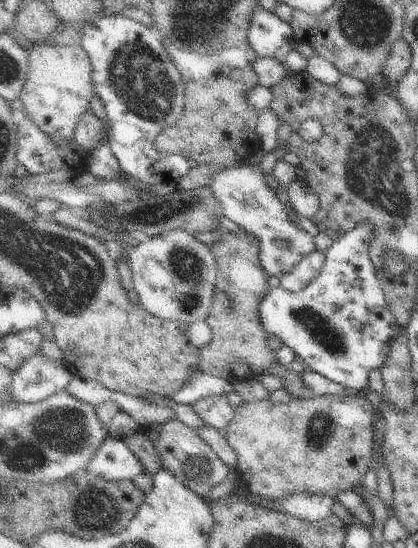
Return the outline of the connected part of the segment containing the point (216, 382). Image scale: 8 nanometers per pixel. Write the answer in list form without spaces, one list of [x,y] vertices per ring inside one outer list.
[[[197,370],[191,382],[181,389],[171,400],[176,404],[189,404],[195,406],[199,400],[213,396],[225,396],[233,392],[233,381],[207,374],[204,370]]]

